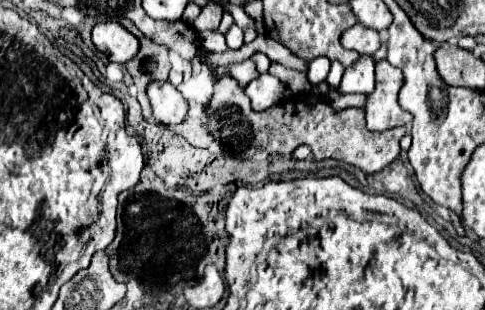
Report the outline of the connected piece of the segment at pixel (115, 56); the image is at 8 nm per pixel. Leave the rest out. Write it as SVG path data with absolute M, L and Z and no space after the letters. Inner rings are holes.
M117 22L95 24L91 38L95 48L117 64L129 62L139 52L139 40Z

